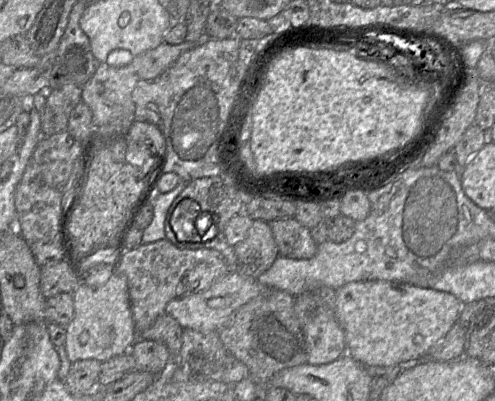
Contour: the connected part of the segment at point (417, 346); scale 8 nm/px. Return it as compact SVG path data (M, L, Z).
M387 280L352 281L336 290L336 317L345 331L347 354L364 366L408 365L422 359L458 322L462 306L451 293Z

